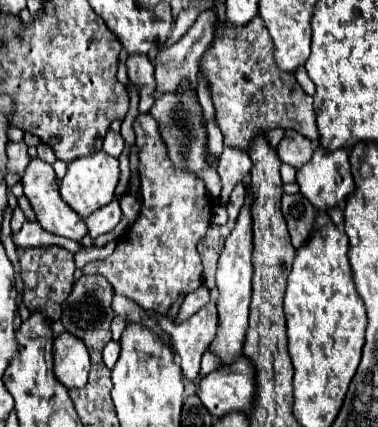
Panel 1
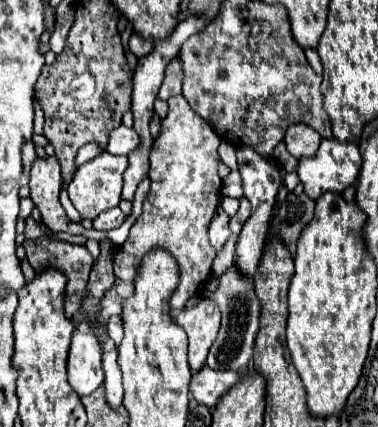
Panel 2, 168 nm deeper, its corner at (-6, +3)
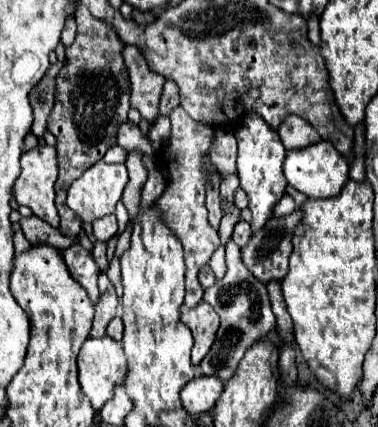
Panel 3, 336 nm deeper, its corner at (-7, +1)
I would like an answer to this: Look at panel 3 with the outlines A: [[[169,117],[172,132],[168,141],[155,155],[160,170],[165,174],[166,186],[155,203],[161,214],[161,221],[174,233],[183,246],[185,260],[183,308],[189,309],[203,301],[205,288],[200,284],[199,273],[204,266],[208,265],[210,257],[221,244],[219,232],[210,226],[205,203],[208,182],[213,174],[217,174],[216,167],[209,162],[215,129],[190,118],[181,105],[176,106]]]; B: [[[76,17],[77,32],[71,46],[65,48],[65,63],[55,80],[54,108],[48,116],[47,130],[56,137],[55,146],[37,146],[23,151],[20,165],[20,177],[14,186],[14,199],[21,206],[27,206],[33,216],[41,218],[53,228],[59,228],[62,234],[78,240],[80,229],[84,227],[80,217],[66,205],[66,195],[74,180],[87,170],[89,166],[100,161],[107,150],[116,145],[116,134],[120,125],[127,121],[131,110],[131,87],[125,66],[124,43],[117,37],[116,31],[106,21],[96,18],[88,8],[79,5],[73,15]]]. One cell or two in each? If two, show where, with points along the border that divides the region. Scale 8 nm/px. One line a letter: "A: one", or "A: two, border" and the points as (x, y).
A: one
B: two, border (55, 146), (58, 173), (54, 183), (54, 204), (59, 215), (59, 227)

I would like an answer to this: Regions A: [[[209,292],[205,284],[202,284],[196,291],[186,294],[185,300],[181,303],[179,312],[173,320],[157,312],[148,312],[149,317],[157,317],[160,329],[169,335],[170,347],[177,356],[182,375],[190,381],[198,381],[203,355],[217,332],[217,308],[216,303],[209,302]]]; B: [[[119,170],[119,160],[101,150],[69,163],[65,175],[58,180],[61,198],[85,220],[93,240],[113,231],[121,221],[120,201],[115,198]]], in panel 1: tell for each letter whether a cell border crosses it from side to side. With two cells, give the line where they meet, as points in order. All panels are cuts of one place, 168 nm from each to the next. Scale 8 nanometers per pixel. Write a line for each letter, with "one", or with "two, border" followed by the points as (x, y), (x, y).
A: two, border (210, 302), (198, 308), (180, 323), (172, 320)
B: two, border (114, 198), (94, 210), (84, 219)

